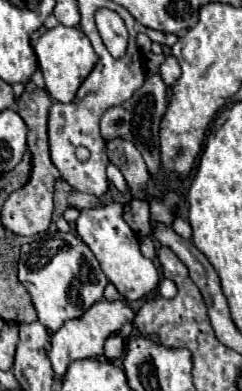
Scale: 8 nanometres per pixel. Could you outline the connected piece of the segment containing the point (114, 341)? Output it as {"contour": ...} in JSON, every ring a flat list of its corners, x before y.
{"contour":[[127,323,119,333,111,335,111,337,105,341,105,351,103,351,103,353,105,353,109,359,121,357,123,351,125,351,125,341,129,339,131,333,133,333,133,327,131,327,131,323]]}

